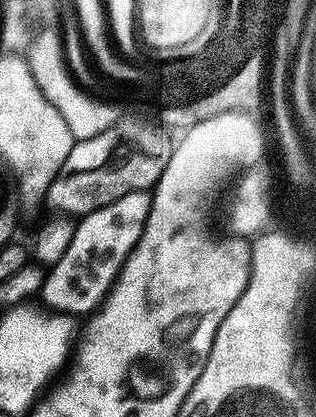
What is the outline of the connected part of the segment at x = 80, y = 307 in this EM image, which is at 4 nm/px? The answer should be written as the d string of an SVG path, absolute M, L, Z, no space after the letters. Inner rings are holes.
M145 190L128 192L128 196L112 200L112 204L104 204L104 208L81 215L79 222L82 223L69 235L68 252L49 267L41 286L40 298L51 306L51 311L90 316L106 302L130 254L138 247L150 215L150 199L151 195Z

